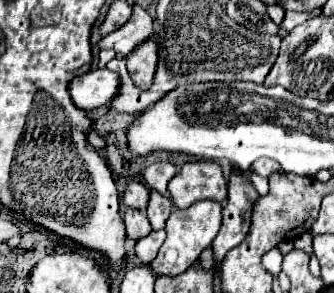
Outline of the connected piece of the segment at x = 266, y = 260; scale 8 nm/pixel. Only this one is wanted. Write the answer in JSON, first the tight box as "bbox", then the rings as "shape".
{"bbox":[263,248,283,276],"shape":[[[273,248],[273,250],[269,250],[269,252],[263,256],[263,266],[265,266],[273,276],[277,276],[277,274],[281,272],[281,260],[283,260],[283,254],[281,254],[277,248]]]}

